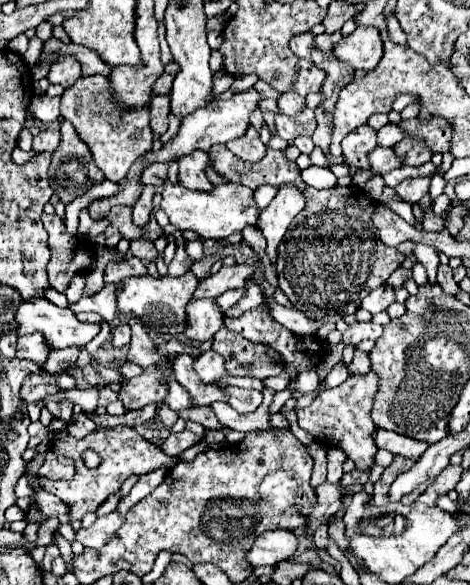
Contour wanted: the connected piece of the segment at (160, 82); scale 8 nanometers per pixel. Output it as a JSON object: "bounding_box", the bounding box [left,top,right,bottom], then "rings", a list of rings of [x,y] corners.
{"bounding_box":[152,62,176,94],"rings":[[[170,62],[170,64],[166,64],[166,68],[164,68],[164,72],[160,74],[160,78],[154,82],[154,86],[152,86],[152,94],[170,94],[170,88],[172,88],[172,82],[174,80],[174,76],[176,76],[176,66],[174,66],[174,62]]]}

